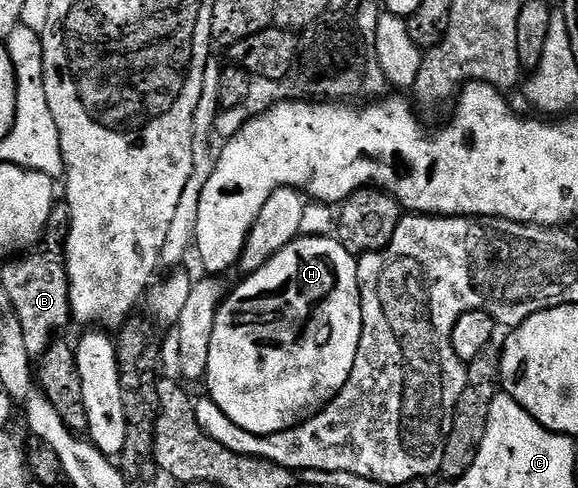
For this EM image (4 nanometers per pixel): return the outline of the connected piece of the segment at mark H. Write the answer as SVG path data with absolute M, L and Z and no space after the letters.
M300 236L290 242L277 256L270 258L260 270L252 270L246 275L247 279L224 297L219 306L217 320L213 324L213 340L209 348L209 364L205 375L207 382L206 393L215 401L217 408L225 412L225 416L234 426L239 426L250 434L279 434L282 430L289 430L319 413L328 402L335 399L336 394L353 372L353 364L357 360L357 348L361 344L363 331L363 313L361 312L361 292L359 291L359 264L356 255L349 253L339 243L338 237L304 237Z

